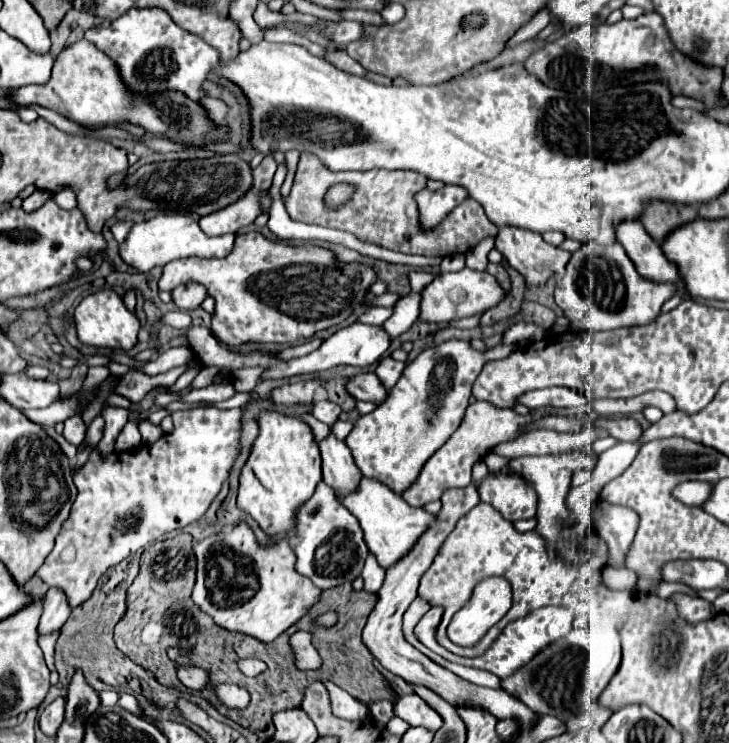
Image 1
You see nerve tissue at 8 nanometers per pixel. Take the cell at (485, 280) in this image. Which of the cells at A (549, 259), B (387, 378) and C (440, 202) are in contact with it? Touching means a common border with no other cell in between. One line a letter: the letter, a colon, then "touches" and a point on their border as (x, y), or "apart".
A: apart
B: apart
C: apart

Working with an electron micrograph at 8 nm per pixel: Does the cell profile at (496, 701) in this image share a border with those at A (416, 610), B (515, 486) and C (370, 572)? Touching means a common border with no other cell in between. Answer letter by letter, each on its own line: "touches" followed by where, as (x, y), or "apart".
A: touches (404, 633)
B: touches (477, 493)
C: touches (382, 583)

